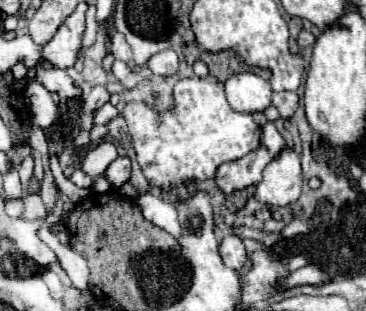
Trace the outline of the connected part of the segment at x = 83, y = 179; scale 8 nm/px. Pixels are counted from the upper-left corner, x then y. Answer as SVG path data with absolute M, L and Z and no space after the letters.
M80 168L74 170L74 174L70 176L70 180L72 180L78 188L92 188L92 184L94 184L94 178L88 176L86 172L82 172Z

